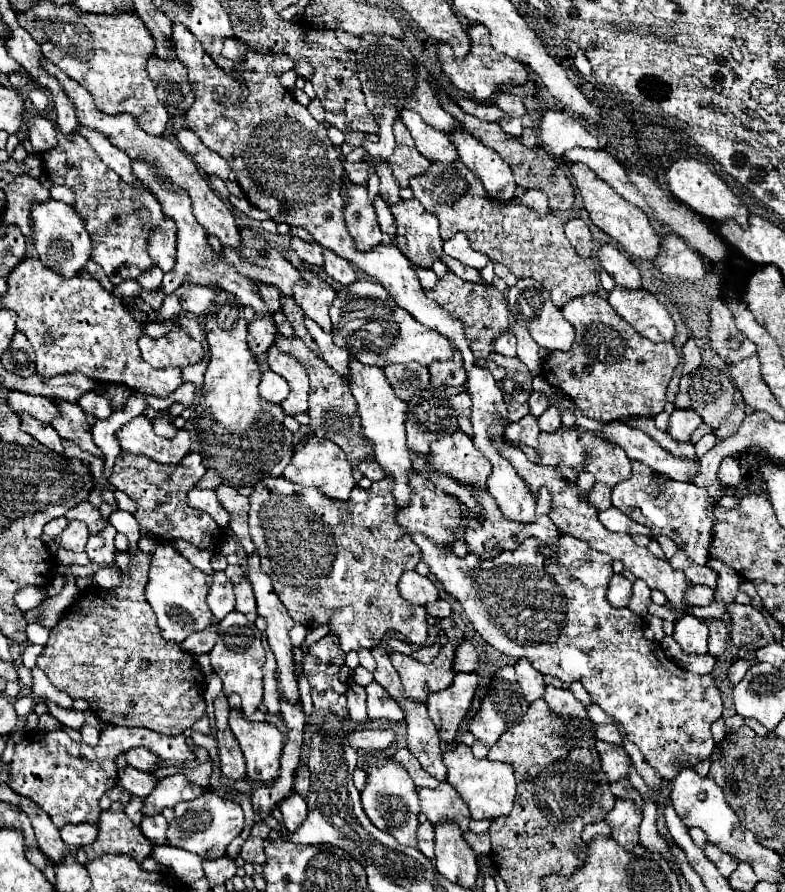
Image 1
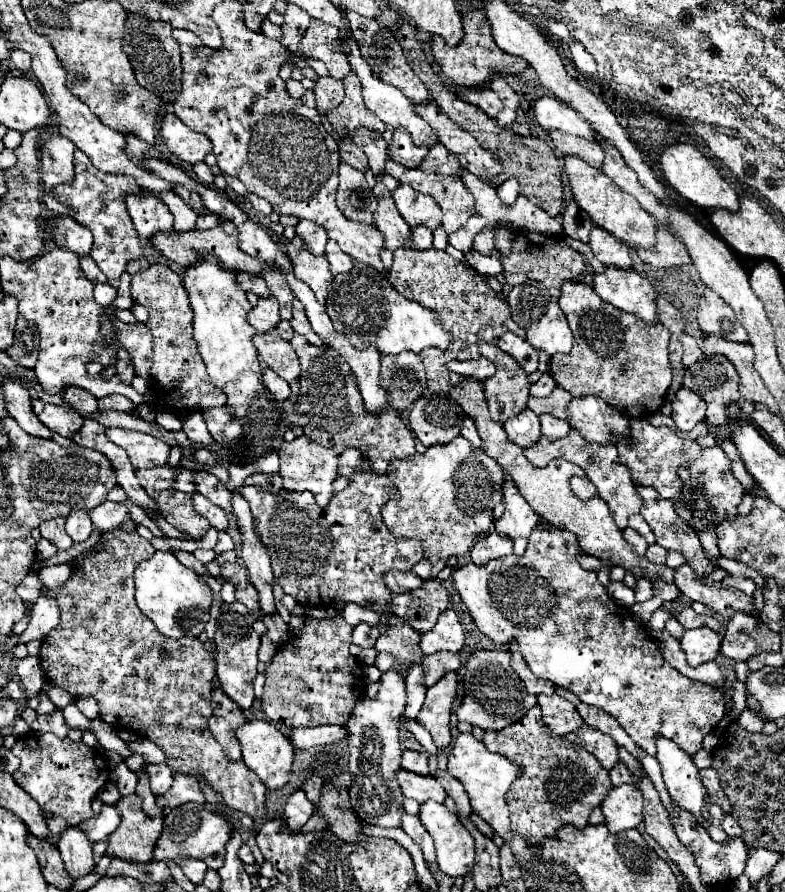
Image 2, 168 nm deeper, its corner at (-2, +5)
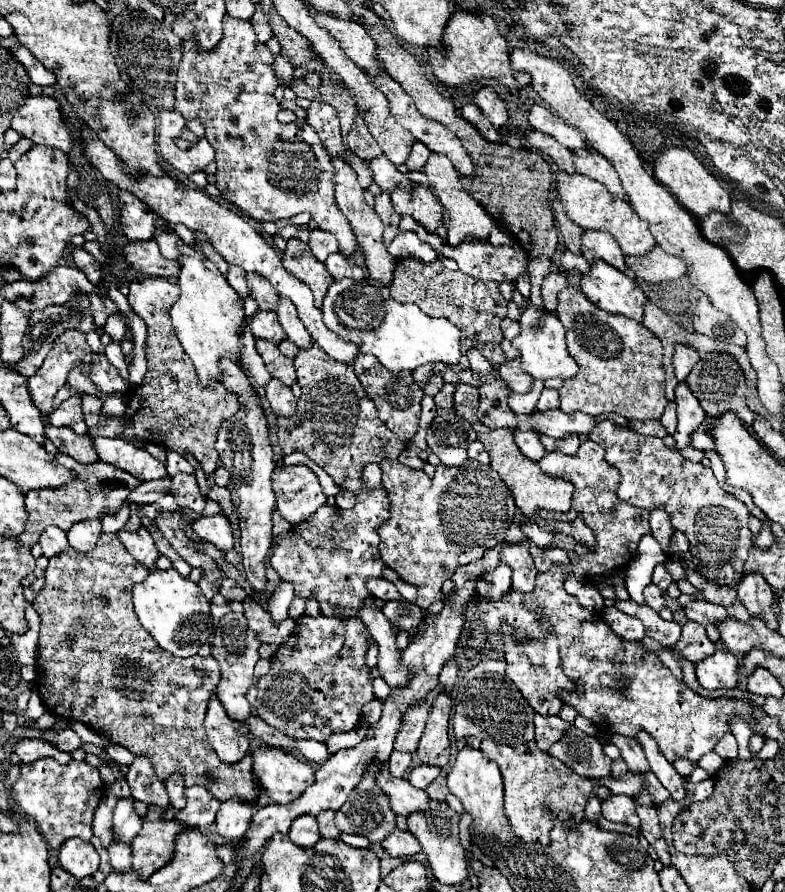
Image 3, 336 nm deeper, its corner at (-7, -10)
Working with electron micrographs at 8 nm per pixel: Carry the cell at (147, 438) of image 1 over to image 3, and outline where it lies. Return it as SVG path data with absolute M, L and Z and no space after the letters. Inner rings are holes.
M93 437L93 447L101 461L123 469L141 481L163 479L167 475L167 469L161 461L157 461L145 449L137 449L123 439Z

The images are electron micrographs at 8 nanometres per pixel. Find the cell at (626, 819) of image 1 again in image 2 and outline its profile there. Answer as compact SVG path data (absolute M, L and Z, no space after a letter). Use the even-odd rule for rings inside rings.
M622 784L608 792L602 802L602 814L606 816L606 828L618 834L628 828L642 824L642 804L644 798L634 784Z

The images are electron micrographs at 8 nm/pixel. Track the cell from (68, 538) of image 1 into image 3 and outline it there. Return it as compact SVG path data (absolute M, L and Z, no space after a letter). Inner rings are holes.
M79 521L67 531L69 545L81 553L89 553L101 535L101 521Z

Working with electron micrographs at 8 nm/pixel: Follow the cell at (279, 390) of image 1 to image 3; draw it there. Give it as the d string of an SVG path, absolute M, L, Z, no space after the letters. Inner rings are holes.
M271 379L269 385L265 387L265 391L267 391L267 401L275 415L283 415L283 417L295 415L297 399L287 385L283 385L279 379Z

